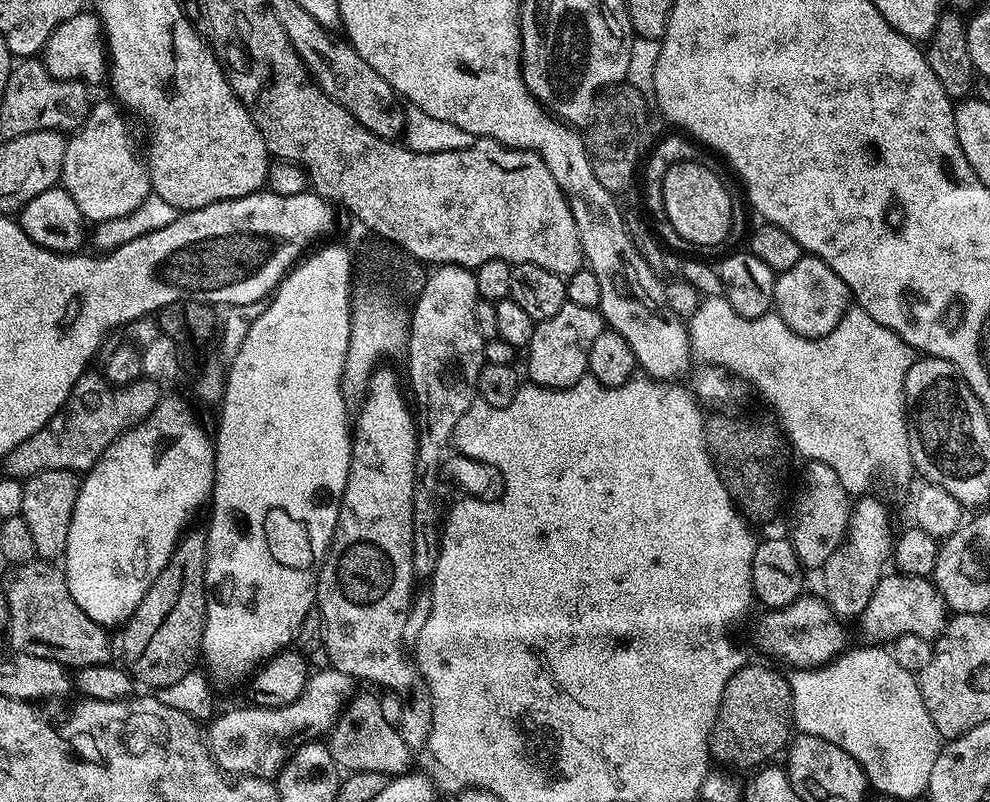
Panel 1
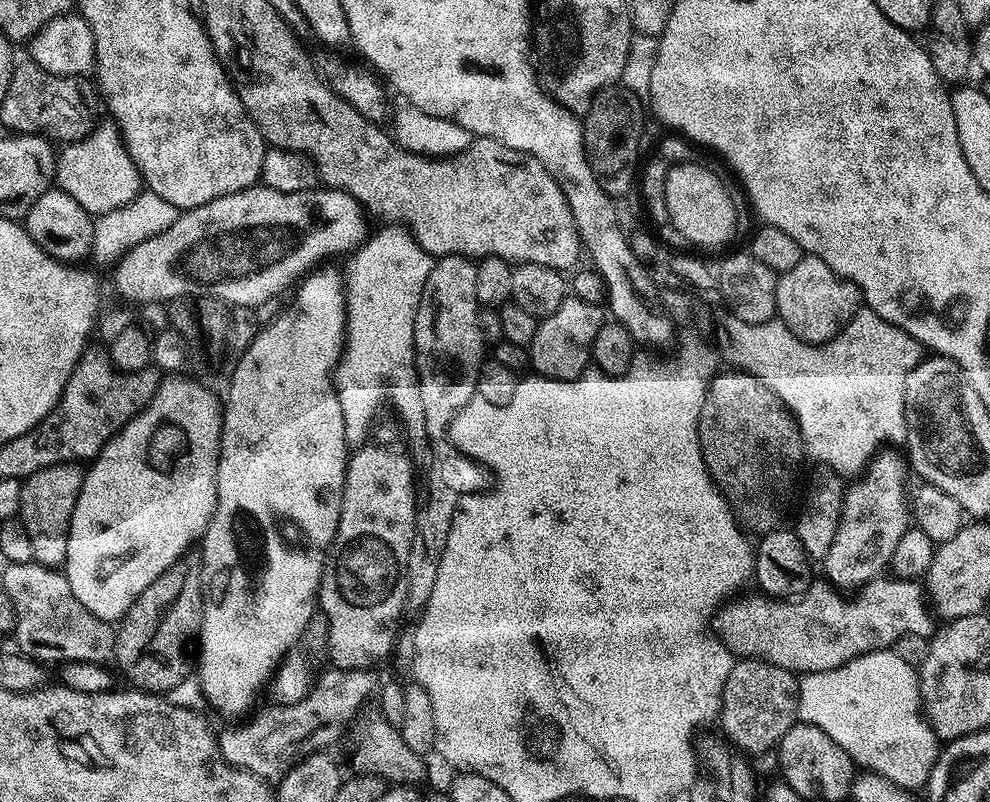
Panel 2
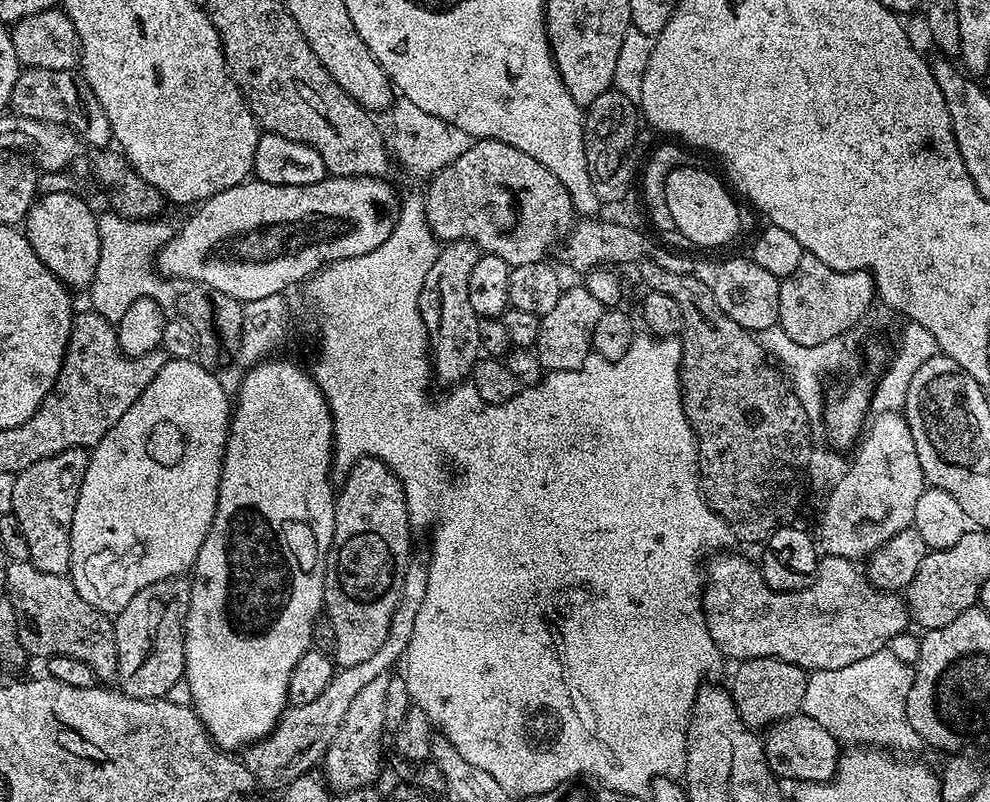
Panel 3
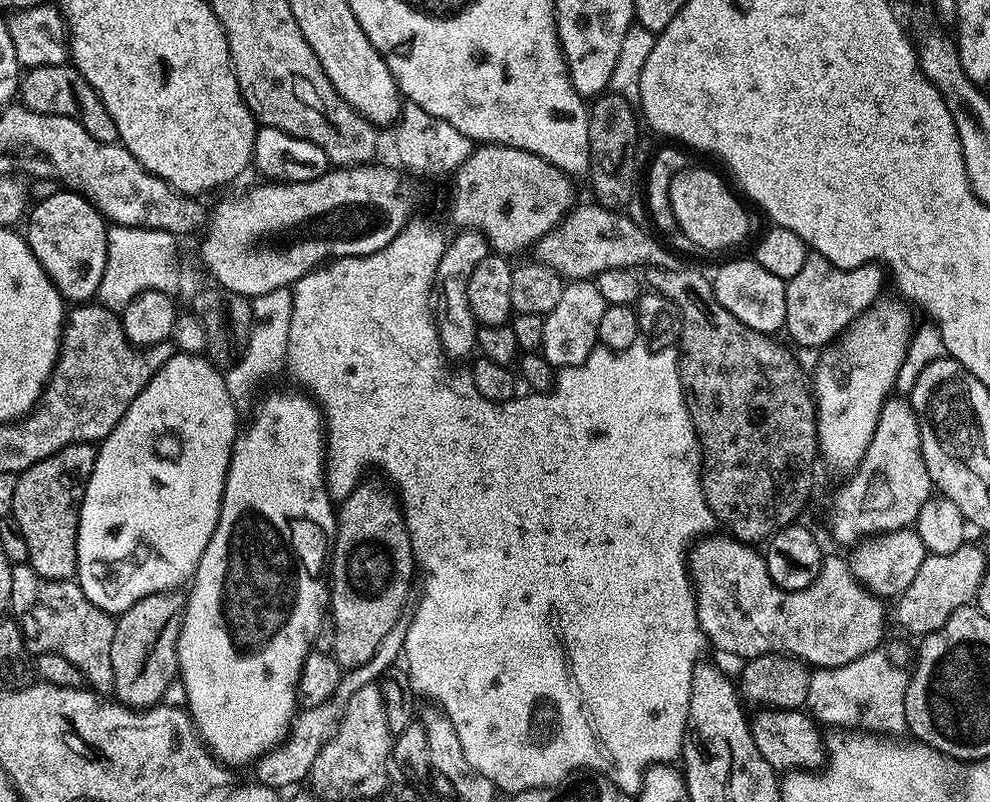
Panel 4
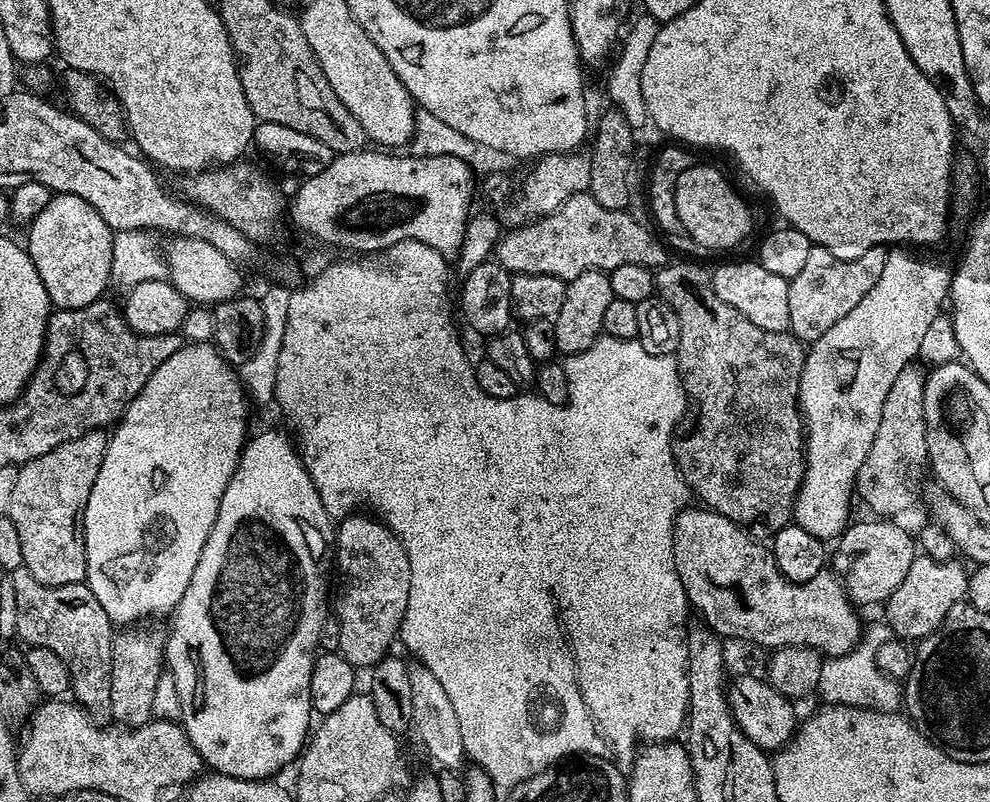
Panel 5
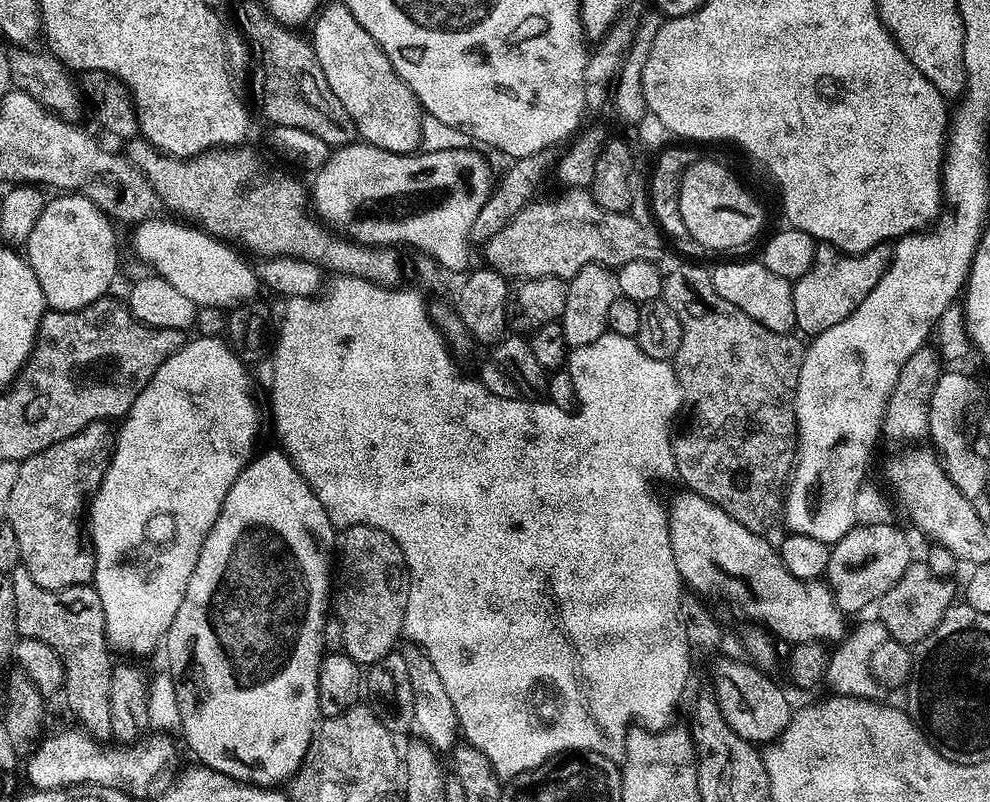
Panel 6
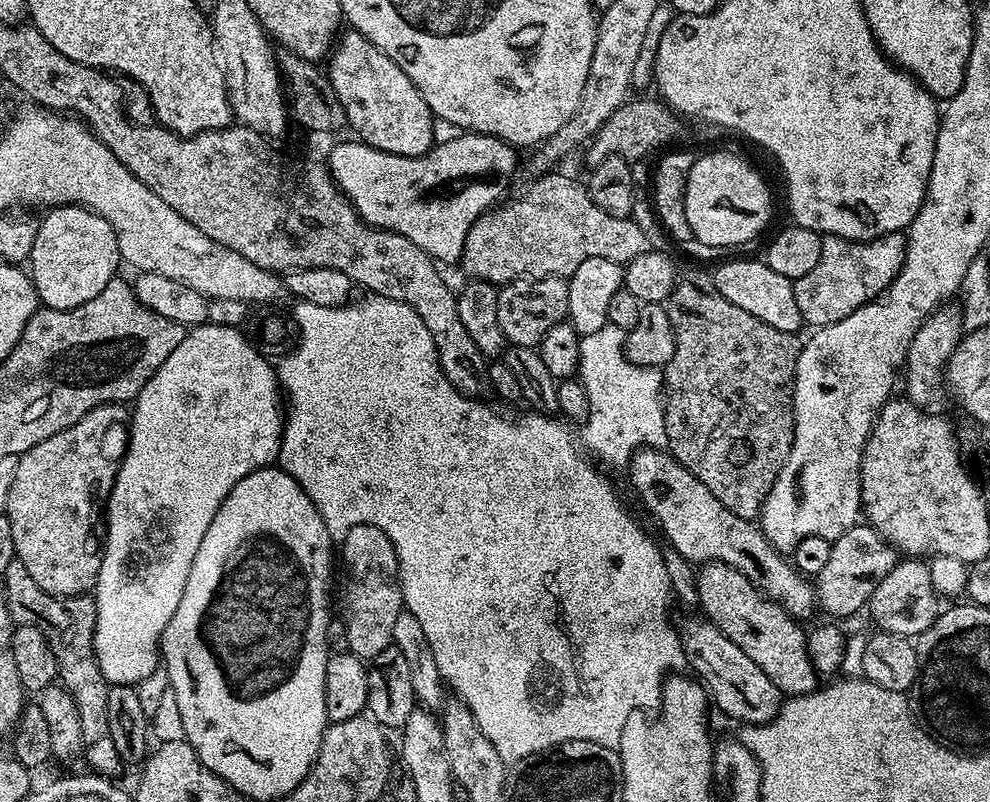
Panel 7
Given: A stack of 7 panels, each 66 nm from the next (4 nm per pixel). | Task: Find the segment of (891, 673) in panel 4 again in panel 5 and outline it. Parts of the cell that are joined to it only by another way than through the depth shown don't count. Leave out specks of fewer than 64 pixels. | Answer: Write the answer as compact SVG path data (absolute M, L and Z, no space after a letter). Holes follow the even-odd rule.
M887 623L872 624L863 629L860 641L846 654L825 659L818 696L825 705L845 704L855 708L873 708L876 712L894 712L902 704L902 688L882 670L878 670L876 655L882 642L893 639L894 633Z

